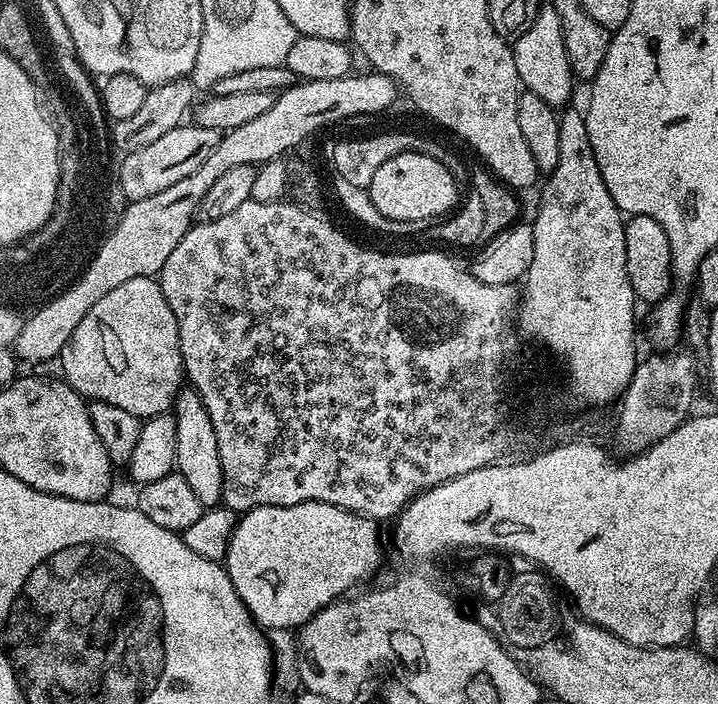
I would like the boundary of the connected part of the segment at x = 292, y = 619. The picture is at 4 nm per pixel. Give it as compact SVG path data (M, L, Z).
M326 502L251 508L237 519L236 527L228 537L228 553L222 563L228 571L230 582L234 584L234 590L238 592L238 598L261 629L296 630L345 594L369 583L367 580L379 570L380 563L384 560L384 548L380 545L380 528L381 525L369 516L330 506Z

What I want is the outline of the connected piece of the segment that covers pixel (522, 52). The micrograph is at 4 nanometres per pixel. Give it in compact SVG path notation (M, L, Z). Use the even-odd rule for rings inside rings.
M551 6L541 7L530 30L526 30L526 34L522 34L512 44L512 53L514 66L518 66L521 85L527 91L538 94L538 98L542 98L542 102L546 102L551 108L563 109L563 104L572 96L574 77L570 62L566 58L566 42L558 10Z

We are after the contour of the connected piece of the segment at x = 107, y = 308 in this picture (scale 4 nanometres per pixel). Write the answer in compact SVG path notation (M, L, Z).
M151 276L130 278L122 282L122 286L110 290L110 294L106 294L106 298L102 298L102 302L93 306L90 314L78 322L74 334L58 357L58 364L64 367L62 376L67 384L89 401L110 402L110 406L118 406L141 418L169 411L175 405L186 377L178 322L174 318L174 310L170 310L162 294L159 279Z

